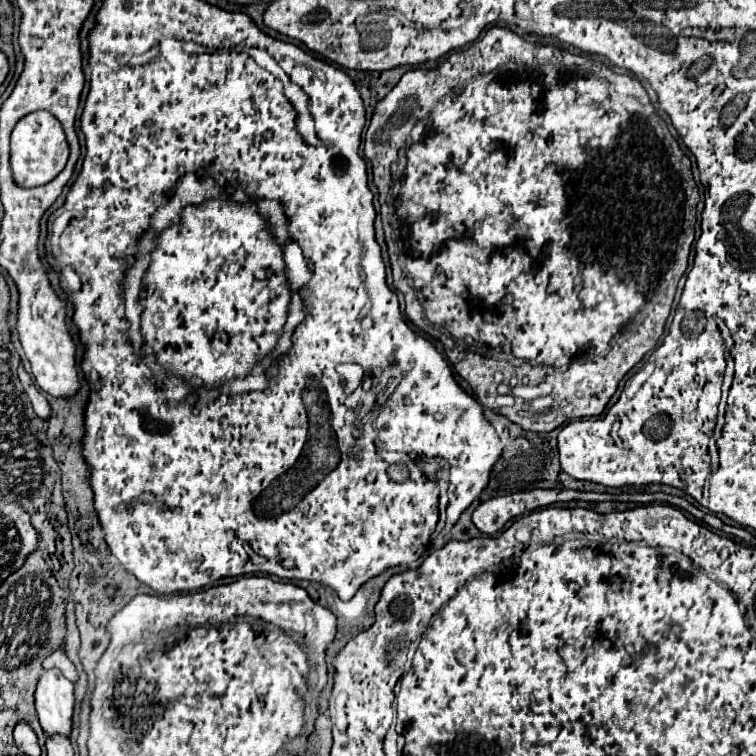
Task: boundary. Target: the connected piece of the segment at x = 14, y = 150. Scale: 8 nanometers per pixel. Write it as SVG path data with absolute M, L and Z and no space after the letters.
M47 111L25 115L11 133L11 171L19 187L39 187L55 179L65 167L69 145L61 123Z

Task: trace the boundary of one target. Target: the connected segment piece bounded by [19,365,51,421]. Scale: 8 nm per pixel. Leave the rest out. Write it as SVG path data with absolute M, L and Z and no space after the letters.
M23 365L19 367L19 379L21 379L21 383L23 383L23 387L25 387L25 393L27 393L27 397L31 399L31 405L33 405L33 409L35 409L35 413L37 413L37 417L41 417L43 421L47 421L49 419L49 411L51 411L51 407L49 407L49 403L47 403L47 399L35 389L35 385L33 385L33 379L27 375L27 371L23 369Z

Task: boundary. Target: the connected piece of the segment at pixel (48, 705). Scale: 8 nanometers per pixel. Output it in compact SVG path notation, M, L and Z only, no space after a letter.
M59 669L41 673L35 691L35 707L45 735L49 737L71 735L73 711L75 711L73 683L67 681Z

